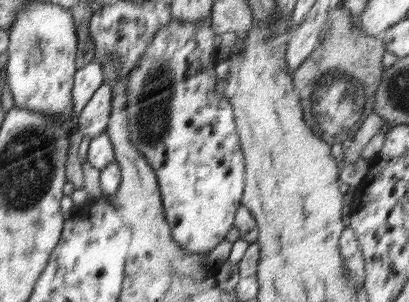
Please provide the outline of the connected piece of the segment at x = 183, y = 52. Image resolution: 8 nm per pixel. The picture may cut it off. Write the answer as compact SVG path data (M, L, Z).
M210 16L187 23L171 19L158 29L127 77L127 120L131 144L147 157L147 163L156 173L172 238L181 249L199 255L209 254L226 239L226 233L234 226L245 179L244 155L234 123L233 107L215 91L215 35Z

